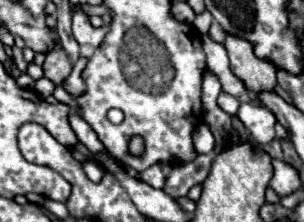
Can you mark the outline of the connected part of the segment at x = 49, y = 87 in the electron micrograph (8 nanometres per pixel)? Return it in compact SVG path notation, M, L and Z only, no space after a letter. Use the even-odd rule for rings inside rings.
M40 78L40 80L36 82L36 86L34 86L34 90L36 90L36 92L42 96L42 98L52 96L54 88L56 88L56 84L54 84L52 80L48 80L48 78Z

